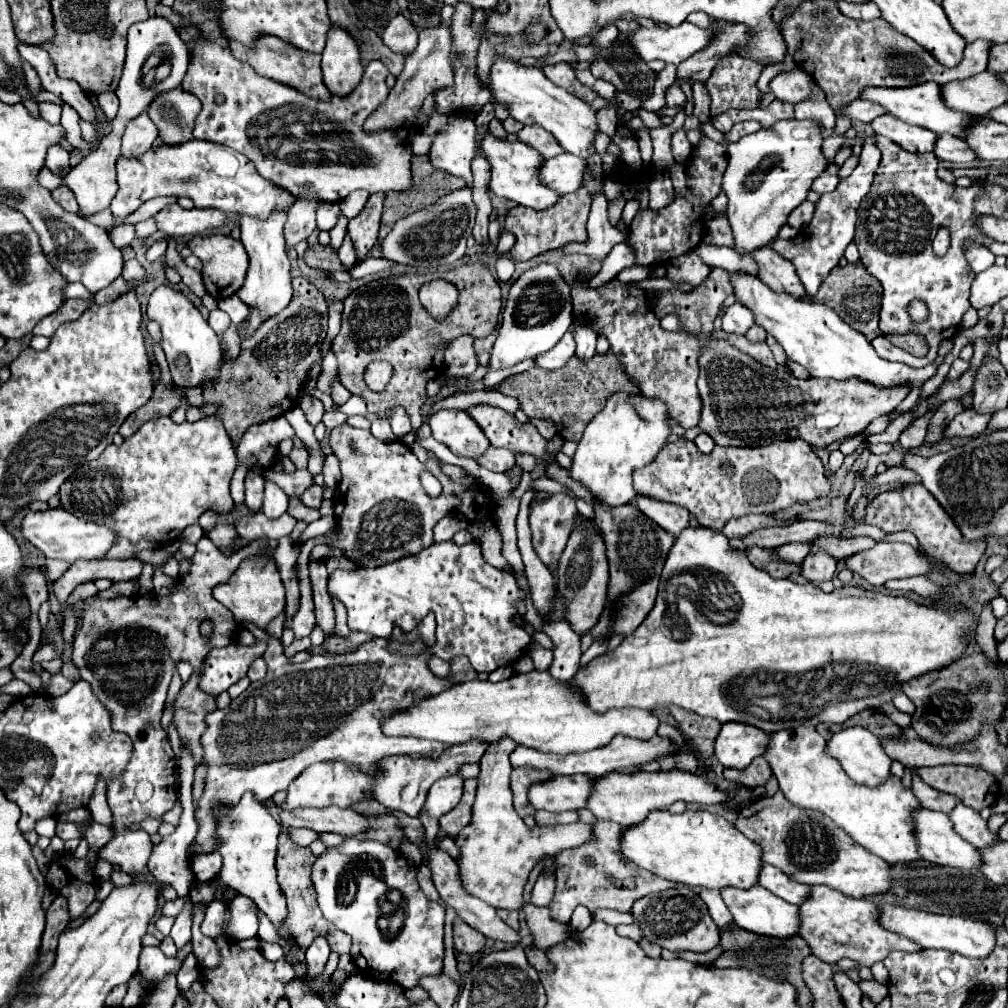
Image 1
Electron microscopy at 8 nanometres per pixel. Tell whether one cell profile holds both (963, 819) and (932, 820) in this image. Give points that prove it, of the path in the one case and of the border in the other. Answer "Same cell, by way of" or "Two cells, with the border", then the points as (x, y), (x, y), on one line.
Two cells, with the border (949, 815), (956, 833), (968, 841), (968, 843), (981, 850)

